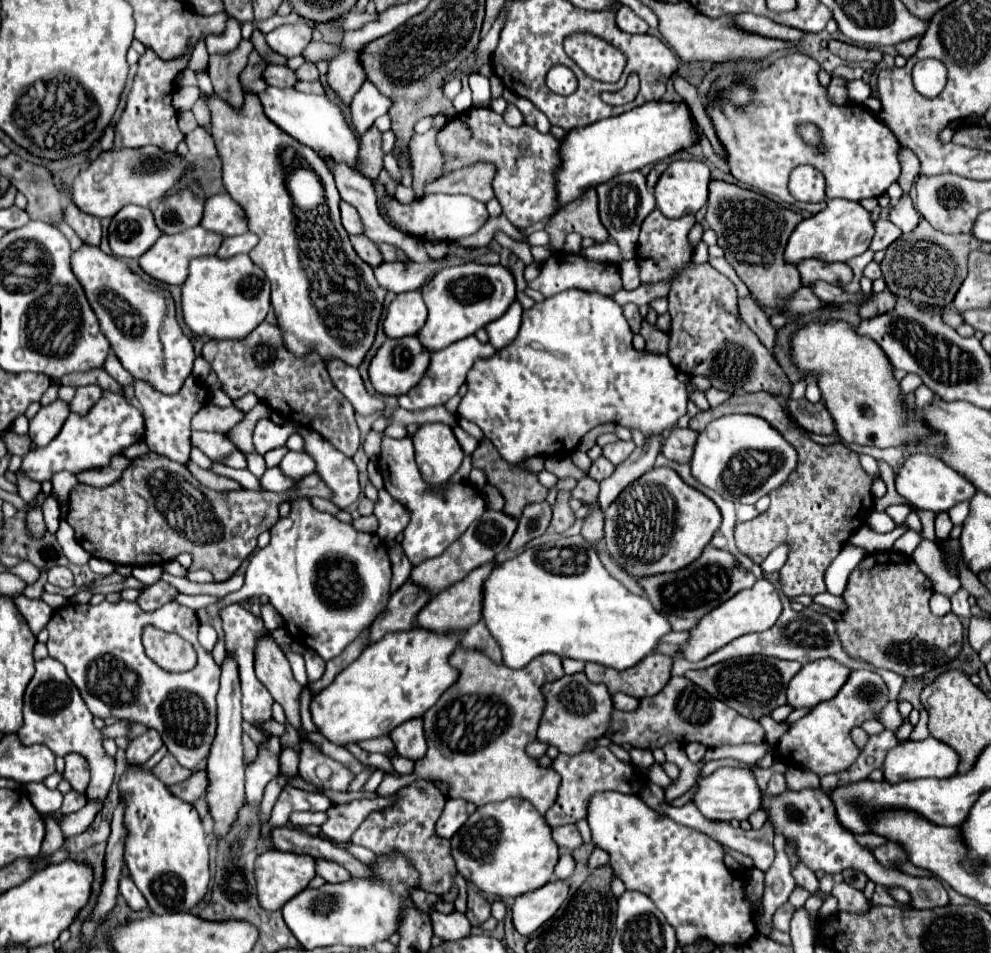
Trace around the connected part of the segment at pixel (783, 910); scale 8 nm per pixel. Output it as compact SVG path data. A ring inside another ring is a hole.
M785 902L783 906L779 906L777 912L775 912L775 916L773 916L773 926L777 930L781 930L781 932L789 932L789 922L793 918L793 912L795 912L795 908L789 902Z

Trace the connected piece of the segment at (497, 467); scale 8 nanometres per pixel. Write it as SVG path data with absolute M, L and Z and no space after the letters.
M483 440L473 454L473 466L485 470L487 482L497 486L505 498L503 512L519 518L521 510L527 504L543 502L547 496L547 488L539 484L537 474L529 472L523 462L509 464L501 458L497 448Z

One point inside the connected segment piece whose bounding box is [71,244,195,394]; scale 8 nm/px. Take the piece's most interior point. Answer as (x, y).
(138, 318)

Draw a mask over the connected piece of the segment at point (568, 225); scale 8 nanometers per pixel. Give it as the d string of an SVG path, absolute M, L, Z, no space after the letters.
M589 188L587 192L583 192L583 196L575 198L571 204L563 206L557 214L553 214L549 218L545 230L551 234L553 242L559 236L559 230L563 230L565 234L577 232L583 238L593 238L597 242L605 242L609 238L609 234L599 220L595 188Z

